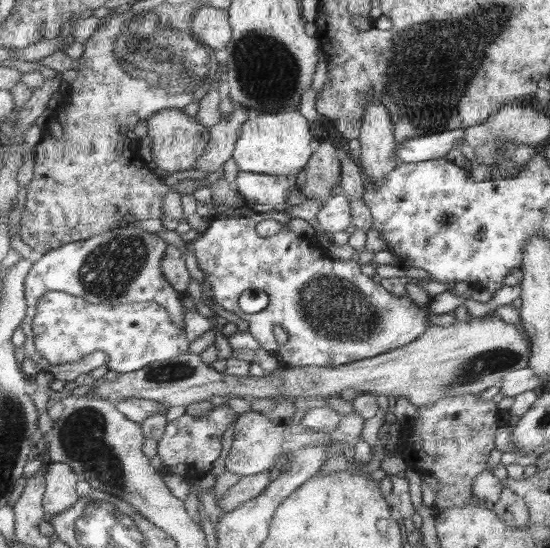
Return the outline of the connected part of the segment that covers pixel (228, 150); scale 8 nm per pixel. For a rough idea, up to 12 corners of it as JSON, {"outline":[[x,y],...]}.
{"outline":[[241,105],[216,126],[193,169],[217,171],[234,157],[252,111]]}

